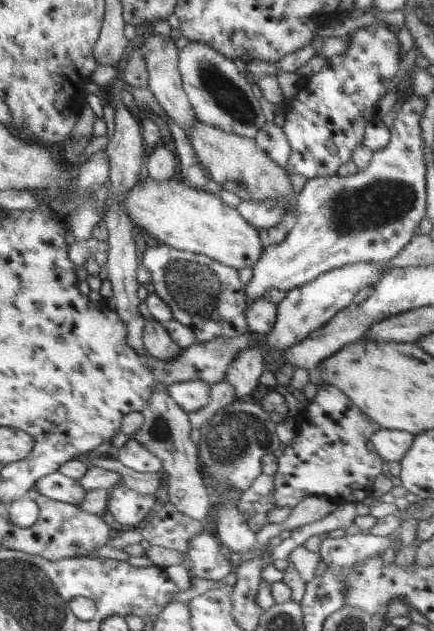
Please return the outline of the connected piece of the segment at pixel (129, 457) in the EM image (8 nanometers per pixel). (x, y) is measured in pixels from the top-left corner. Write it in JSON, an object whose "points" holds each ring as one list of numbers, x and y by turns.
{"points":[[129,439,124,446,116,449,113,457,118,459,124,467,135,472,154,473,162,471,162,460,152,455,152,452,142,448,140,442]]}

